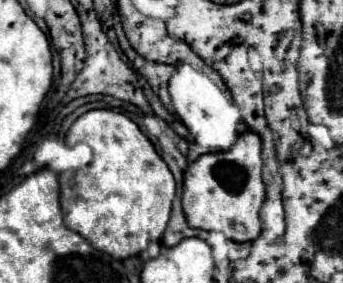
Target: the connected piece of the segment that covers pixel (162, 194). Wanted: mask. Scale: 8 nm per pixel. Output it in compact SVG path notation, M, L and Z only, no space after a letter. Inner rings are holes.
M94 109L80 115L66 133L66 145L76 143L90 145L94 157L86 167L60 175L66 227L114 259L140 255L150 241L160 241L170 219L176 185L150 139L126 115Z

